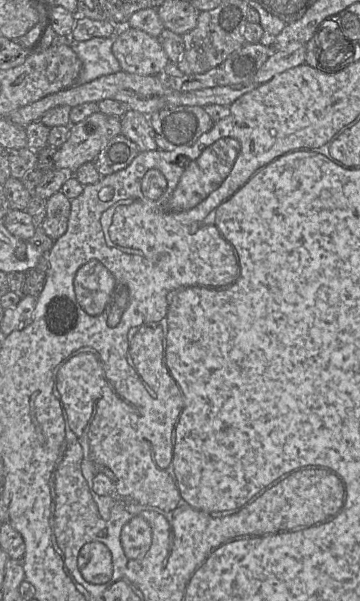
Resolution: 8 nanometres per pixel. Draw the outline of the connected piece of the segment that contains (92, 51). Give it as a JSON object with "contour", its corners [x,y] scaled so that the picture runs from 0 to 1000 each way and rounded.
{"contour":[[[264,62],[231,70],[192,72],[228,105],[211,141],[228,141],[336,116],[311,87],[314,72],[311,62]]]}

